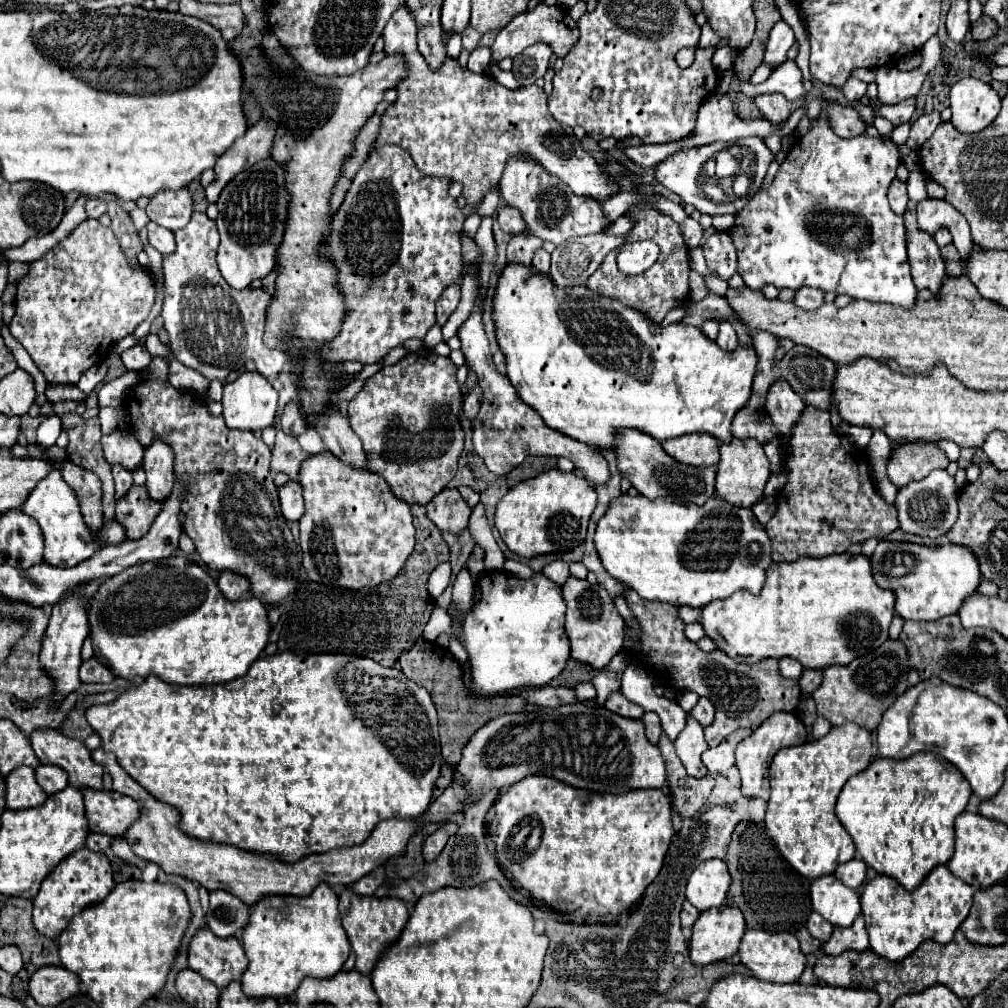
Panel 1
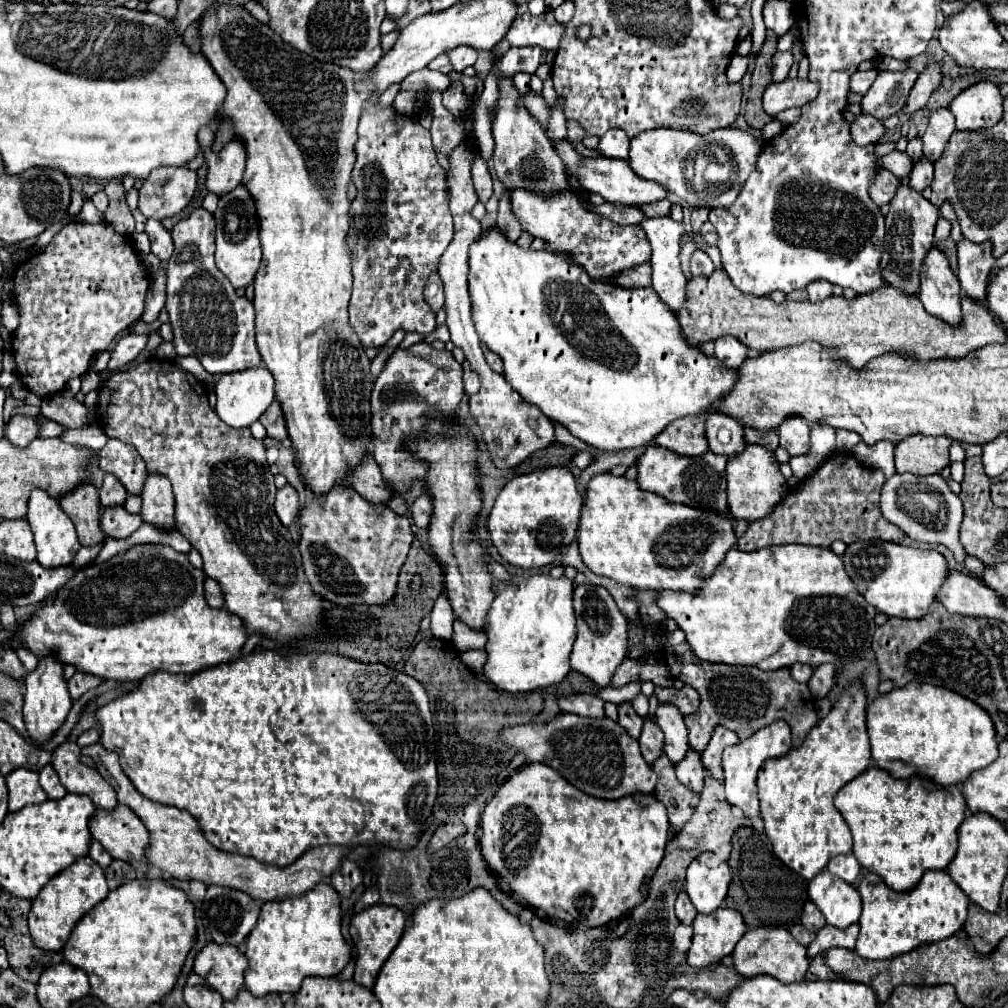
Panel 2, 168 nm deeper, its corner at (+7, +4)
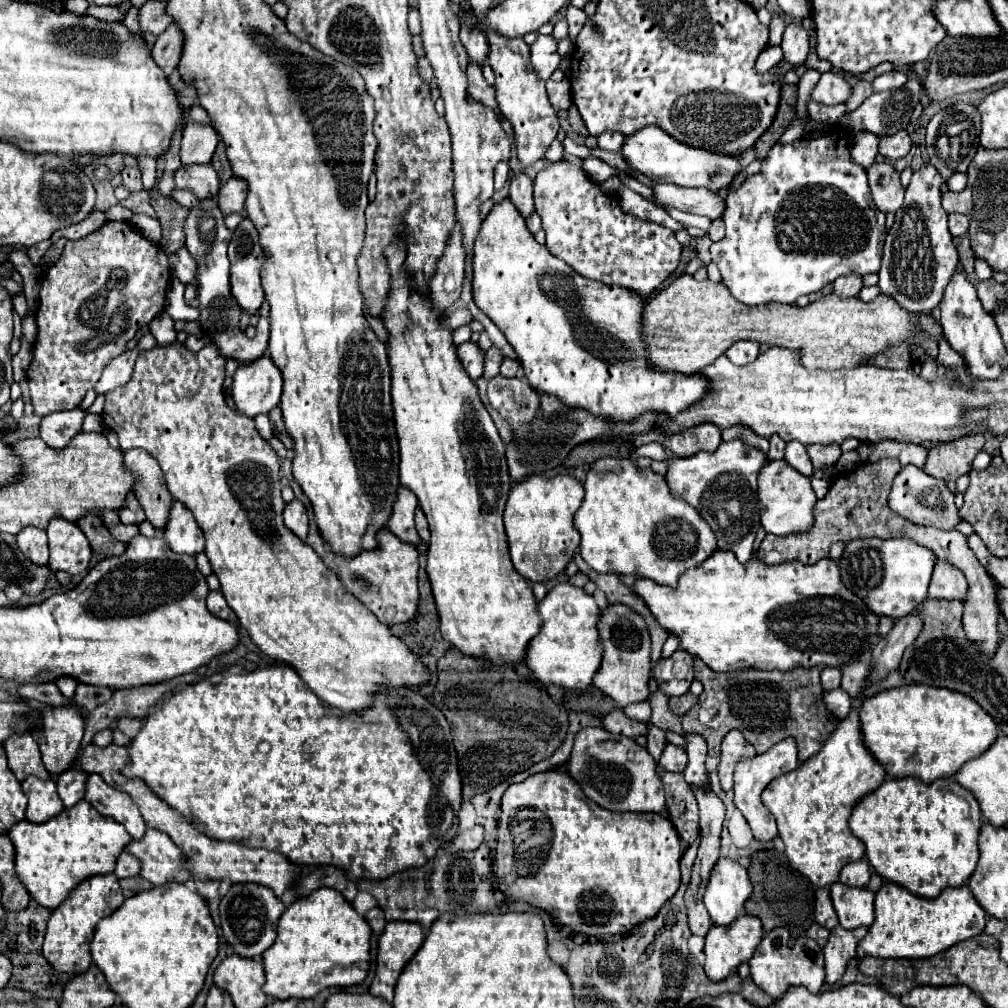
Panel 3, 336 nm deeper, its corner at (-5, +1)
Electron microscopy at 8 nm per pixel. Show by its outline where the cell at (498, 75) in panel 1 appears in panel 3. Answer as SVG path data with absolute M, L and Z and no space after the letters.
M546 80L546 92L548 92L550 102L554 104L554 108L562 108L562 110L570 108L572 96L570 96L570 84L568 82Z

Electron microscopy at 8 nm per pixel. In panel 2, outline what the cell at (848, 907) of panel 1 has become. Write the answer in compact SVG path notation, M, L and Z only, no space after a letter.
M824 869L810 881L808 893L830 925L846 929L858 923L862 901L854 885L840 881L840 877L834 877Z

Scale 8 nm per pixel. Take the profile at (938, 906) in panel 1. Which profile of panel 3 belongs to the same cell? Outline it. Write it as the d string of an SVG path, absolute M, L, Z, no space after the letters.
M884 882L876 892L874 916L874 924L860 940L858 952L862 956L910 960L930 958L938 952L948 950L956 942L982 934L988 920L988 914L976 902L968 886L946 888L940 892L940 896L928 900L914 896L894 882Z

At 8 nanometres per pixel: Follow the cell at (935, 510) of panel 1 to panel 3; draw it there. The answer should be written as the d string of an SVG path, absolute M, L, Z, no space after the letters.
M904 466L902 472L896 476L890 496L888 496L888 506L902 518L906 518L912 524L920 526L934 526L940 530L956 530L956 526L962 522L960 512L954 504L954 492L948 490L944 480L928 476L922 468L916 466Z

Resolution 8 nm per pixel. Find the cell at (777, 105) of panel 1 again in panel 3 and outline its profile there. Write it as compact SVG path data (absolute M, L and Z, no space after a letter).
M824 72L818 80L818 84L814 86L810 98L818 104L826 104L826 106L834 106L840 102L846 102L850 98L852 86L850 82L836 72Z

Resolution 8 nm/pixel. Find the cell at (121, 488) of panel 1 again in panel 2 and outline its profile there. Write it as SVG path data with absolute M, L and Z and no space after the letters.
M104 475L104 483L102 487L98 489L100 493L100 503L102 507L114 507L114 505L124 505L126 501L126 493L124 493L124 487L120 485L120 481L112 475Z

